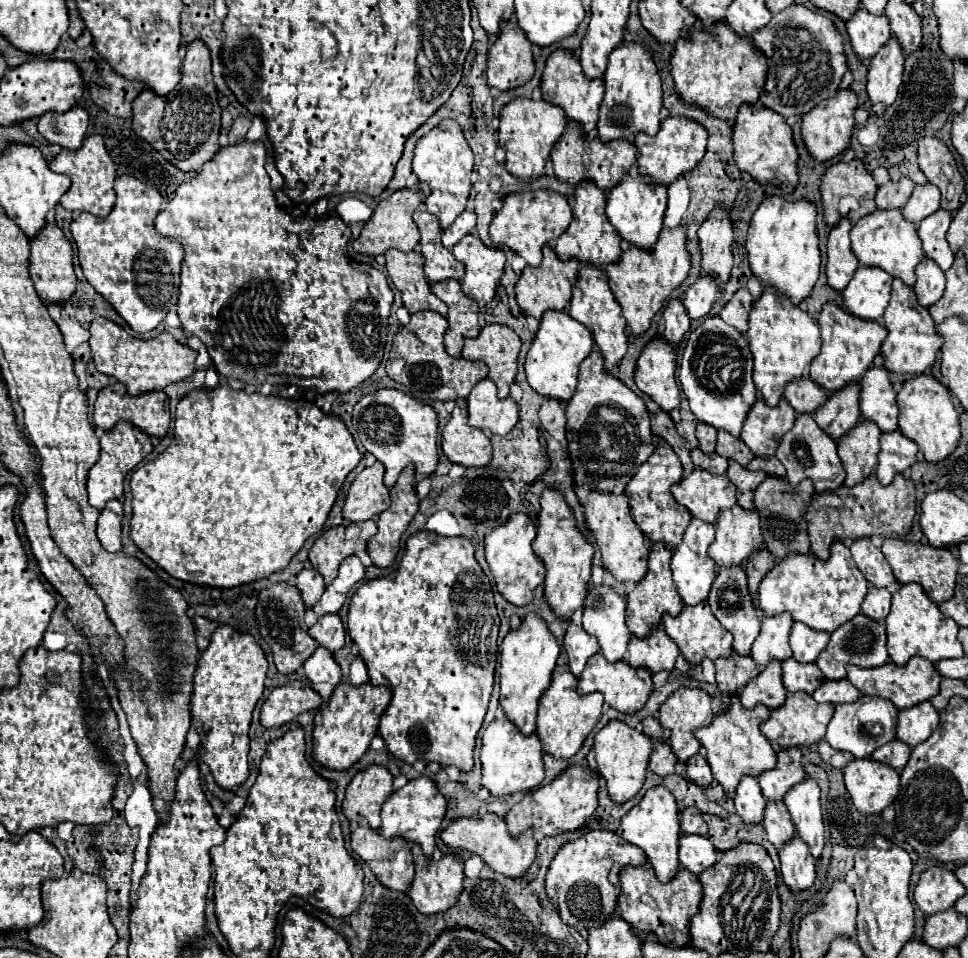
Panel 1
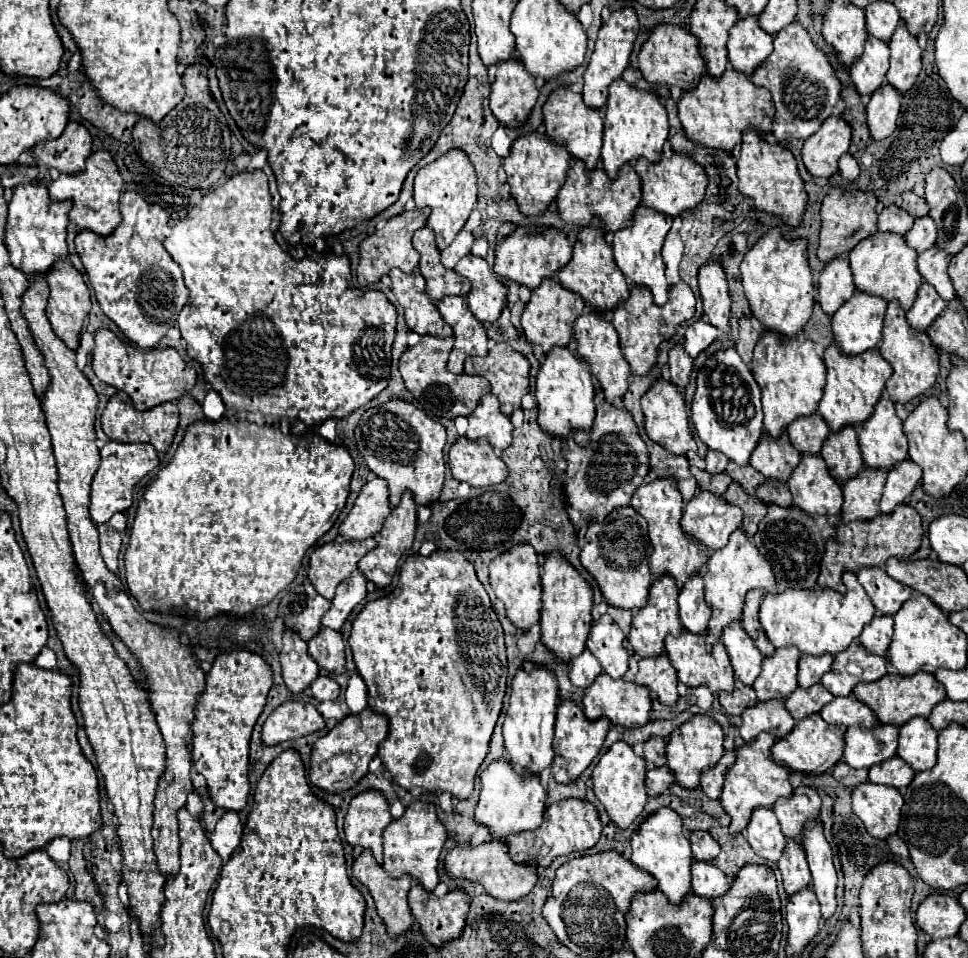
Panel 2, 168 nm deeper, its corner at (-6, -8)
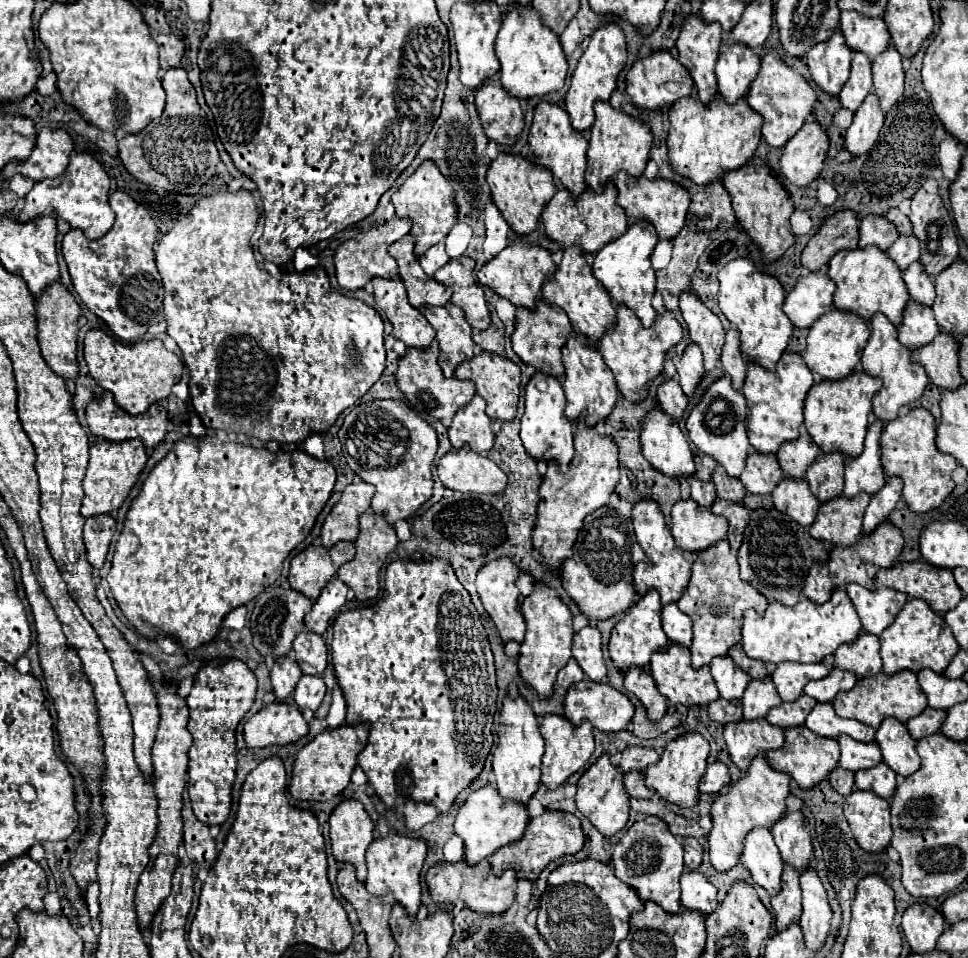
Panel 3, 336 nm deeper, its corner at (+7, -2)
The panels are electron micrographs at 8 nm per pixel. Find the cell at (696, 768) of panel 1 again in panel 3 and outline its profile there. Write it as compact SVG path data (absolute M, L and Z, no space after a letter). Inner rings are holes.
M713 762L707 766L705 770L705 776L701 778L699 782L699 790L705 792L705 794L717 794L721 792L727 784L731 782L729 778L729 770L723 762Z

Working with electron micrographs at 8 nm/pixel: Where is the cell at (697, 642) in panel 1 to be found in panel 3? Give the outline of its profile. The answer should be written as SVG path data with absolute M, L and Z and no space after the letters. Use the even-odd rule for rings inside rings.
M669 644L669 648L663 652L655 652L653 658L651 658L651 664L649 664L649 670L651 670L651 676L655 678L657 682L657 688L659 692L669 700L671 706L677 706L677 704L683 704L683 706L693 706L693 704L709 704L711 700L717 700L719 698L719 692L717 692L717 686L713 684L713 676L709 672L709 666L701 666L701 668L693 668L691 666L691 652L689 648L681 646L681 644Z

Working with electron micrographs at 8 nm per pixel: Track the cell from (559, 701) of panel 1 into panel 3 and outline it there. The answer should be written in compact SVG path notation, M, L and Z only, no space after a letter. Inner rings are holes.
M545 714L541 716L541 736L545 740L545 754L543 754L543 766L541 766L541 782L547 788L561 786L571 774L575 774L579 768L583 768L593 754L593 726L583 722L581 726L571 724L565 716L557 714Z

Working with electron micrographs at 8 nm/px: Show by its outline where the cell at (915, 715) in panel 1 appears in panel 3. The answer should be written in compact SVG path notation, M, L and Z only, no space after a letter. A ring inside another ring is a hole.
M887 718L877 734L875 740L883 752L883 762L893 768L901 776L909 776L919 768L919 754L915 748L915 738L909 734L907 726L897 718Z

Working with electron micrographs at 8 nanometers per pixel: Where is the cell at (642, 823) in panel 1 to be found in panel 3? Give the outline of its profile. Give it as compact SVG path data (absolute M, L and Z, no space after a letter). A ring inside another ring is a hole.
M645 816L635 822L619 840L613 852L613 870L629 886L639 892L641 900L659 904L665 912L681 912L679 878L683 874L683 846L669 832L667 824L659 816Z

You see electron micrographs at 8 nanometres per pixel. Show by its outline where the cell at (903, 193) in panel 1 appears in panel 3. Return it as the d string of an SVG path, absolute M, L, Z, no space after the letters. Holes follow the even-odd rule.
M865 216L861 218L861 226L859 226L861 238L859 238L859 246L879 246L883 250L887 250L899 236L897 226L891 224L885 216Z

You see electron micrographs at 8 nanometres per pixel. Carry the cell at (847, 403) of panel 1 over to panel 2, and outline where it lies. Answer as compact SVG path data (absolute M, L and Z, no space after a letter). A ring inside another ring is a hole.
M846 426L838 434L830 434L830 438L824 442L820 456L824 458L832 478L838 480L838 484L854 478L864 466L858 450L858 434L850 426Z

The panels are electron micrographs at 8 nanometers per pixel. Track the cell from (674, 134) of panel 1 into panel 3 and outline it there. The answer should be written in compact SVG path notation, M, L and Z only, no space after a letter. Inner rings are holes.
M619 172L615 176L615 186L619 190L619 202L621 208L625 208L629 218L647 218L653 222L657 236L659 238L675 238L679 234L679 230L685 224L685 214L689 208L689 192L673 182L673 180L665 180L665 178L655 178L655 180L647 180L645 176L629 176L627 172Z

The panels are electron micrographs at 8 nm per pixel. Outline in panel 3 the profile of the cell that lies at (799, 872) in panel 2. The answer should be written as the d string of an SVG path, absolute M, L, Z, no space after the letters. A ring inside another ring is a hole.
M783 864L781 876L781 890L771 898L773 914L777 930L787 928L789 924L797 922L801 916L801 888L799 888L799 872L793 866Z

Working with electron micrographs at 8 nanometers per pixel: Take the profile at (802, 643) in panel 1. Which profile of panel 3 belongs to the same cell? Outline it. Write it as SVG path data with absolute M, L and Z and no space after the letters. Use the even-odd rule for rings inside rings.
M781 662L775 666L773 682L775 688L785 702L793 702L805 688L809 680L825 678L829 668L823 662L817 664L801 664L801 662Z

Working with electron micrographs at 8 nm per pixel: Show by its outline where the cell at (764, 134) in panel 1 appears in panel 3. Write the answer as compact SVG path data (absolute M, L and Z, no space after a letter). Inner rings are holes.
M753 156L743 168L729 170L723 174L723 186L727 188L733 210L741 226L747 230L747 234L761 246L761 254L765 262L773 262L785 254L785 250L795 242L795 234L789 224L789 216L793 214L795 206L787 190L781 186L781 182L771 174L771 168L765 160Z

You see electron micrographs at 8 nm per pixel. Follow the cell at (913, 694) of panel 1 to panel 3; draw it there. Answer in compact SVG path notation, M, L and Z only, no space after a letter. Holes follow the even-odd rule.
M901 670L893 676L879 674L875 678L859 680L859 684L853 690L839 692L833 700L833 706L841 718L853 718L867 726L879 728L879 724L887 716L895 716L897 720L907 722L909 718L921 714L927 708L927 700L925 700L925 692L921 692L921 686L917 684L917 674L911 670Z

